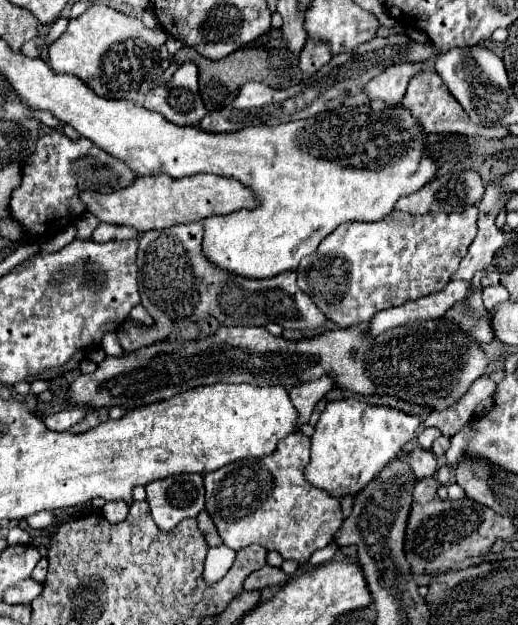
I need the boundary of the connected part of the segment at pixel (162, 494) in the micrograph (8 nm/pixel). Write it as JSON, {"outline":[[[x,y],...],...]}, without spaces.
{"outline":[[[195,473],[153,481],[145,491],[147,503],[151,503],[151,515],[161,531],[171,531],[185,517],[197,517],[205,505],[203,475]]]}

